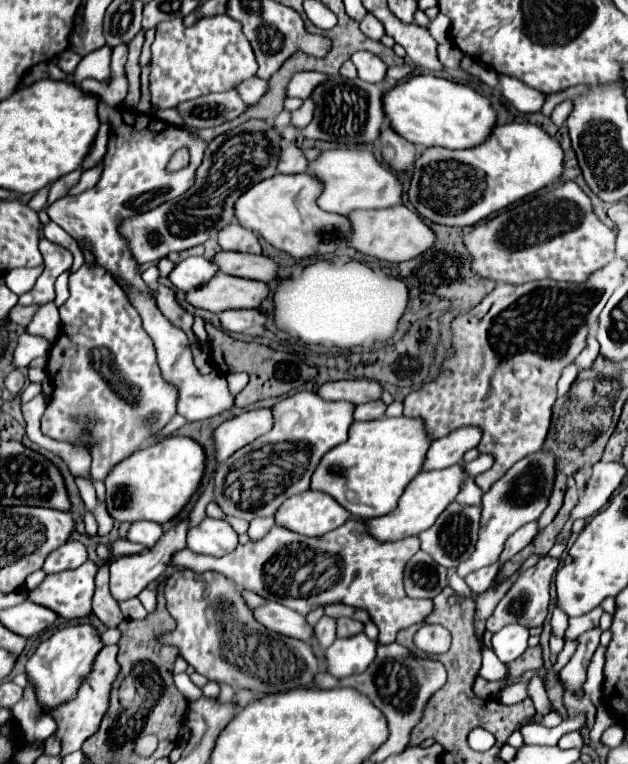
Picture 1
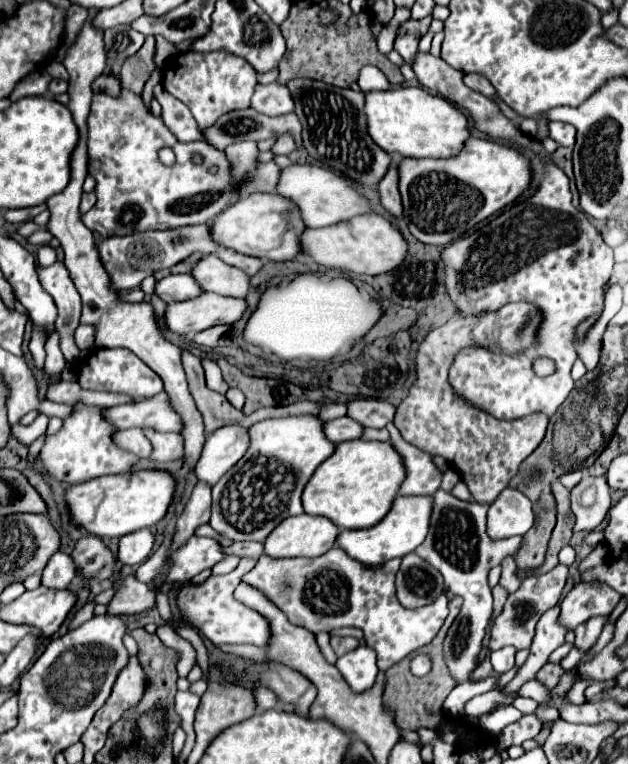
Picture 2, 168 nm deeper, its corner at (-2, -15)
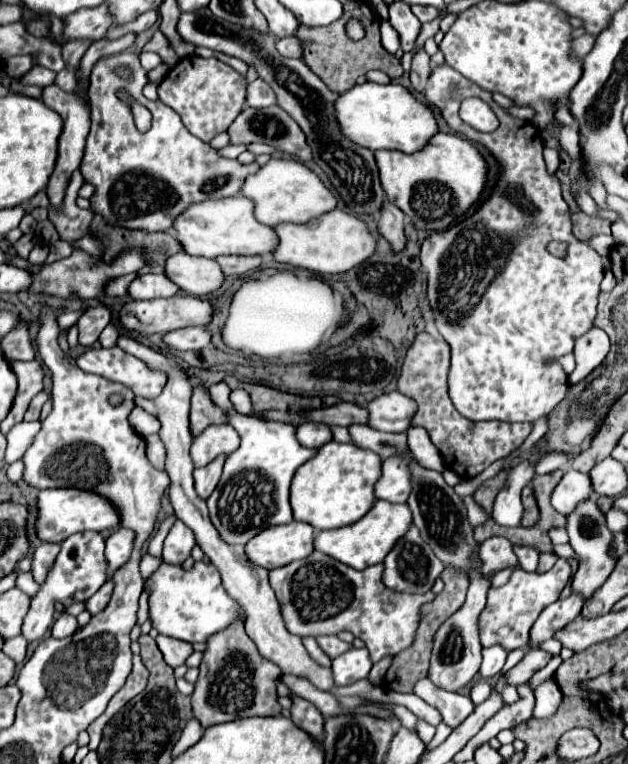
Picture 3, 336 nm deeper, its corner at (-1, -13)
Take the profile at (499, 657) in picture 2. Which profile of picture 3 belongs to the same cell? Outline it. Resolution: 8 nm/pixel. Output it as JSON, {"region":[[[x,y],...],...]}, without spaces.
{"region":[[[499,645],[483,649],[483,663],[481,663],[481,669],[479,669],[481,677],[491,679],[491,677],[499,675],[503,665],[505,665],[505,659],[507,659],[507,651]]]}

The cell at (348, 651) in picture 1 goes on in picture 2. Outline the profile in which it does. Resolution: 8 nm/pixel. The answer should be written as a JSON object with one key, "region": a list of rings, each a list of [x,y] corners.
{"region":[[[360,645],[358,649],[346,653],[344,657],[338,657],[336,667],[340,669],[342,677],[348,681],[350,689],[362,693],[370,689],[376,681],[378,675],[376,651],[372,651],[368,645]]]}

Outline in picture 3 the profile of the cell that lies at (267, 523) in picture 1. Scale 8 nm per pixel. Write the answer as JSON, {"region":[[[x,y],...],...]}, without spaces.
{"region":[[[161,563],[161,567],[153,573],[145,587],[151,589],[149,617],[153,621],[153,627],[161,635],[183,639],[189,643],[199,643],[207,641],[211,635],[219,631],[225,631],[237,621],[247,621],[243,607],[227,593],[219,569],[211,563],[195,563],[191,571]]]}

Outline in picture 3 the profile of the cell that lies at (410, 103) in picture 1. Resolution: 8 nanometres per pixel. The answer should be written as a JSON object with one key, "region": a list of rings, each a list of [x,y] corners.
{"region":[[[365,81],[363,85],[355,85],[347,93],[339,95],[335,109],[343,133],[351,137],[351,141],[371,151],[397,149],[403,153],[417,153],[429,145],[433,135],[439,133],[439,123],[433,107],[417,101],[409,89],[395,83],[379,85]]]}

